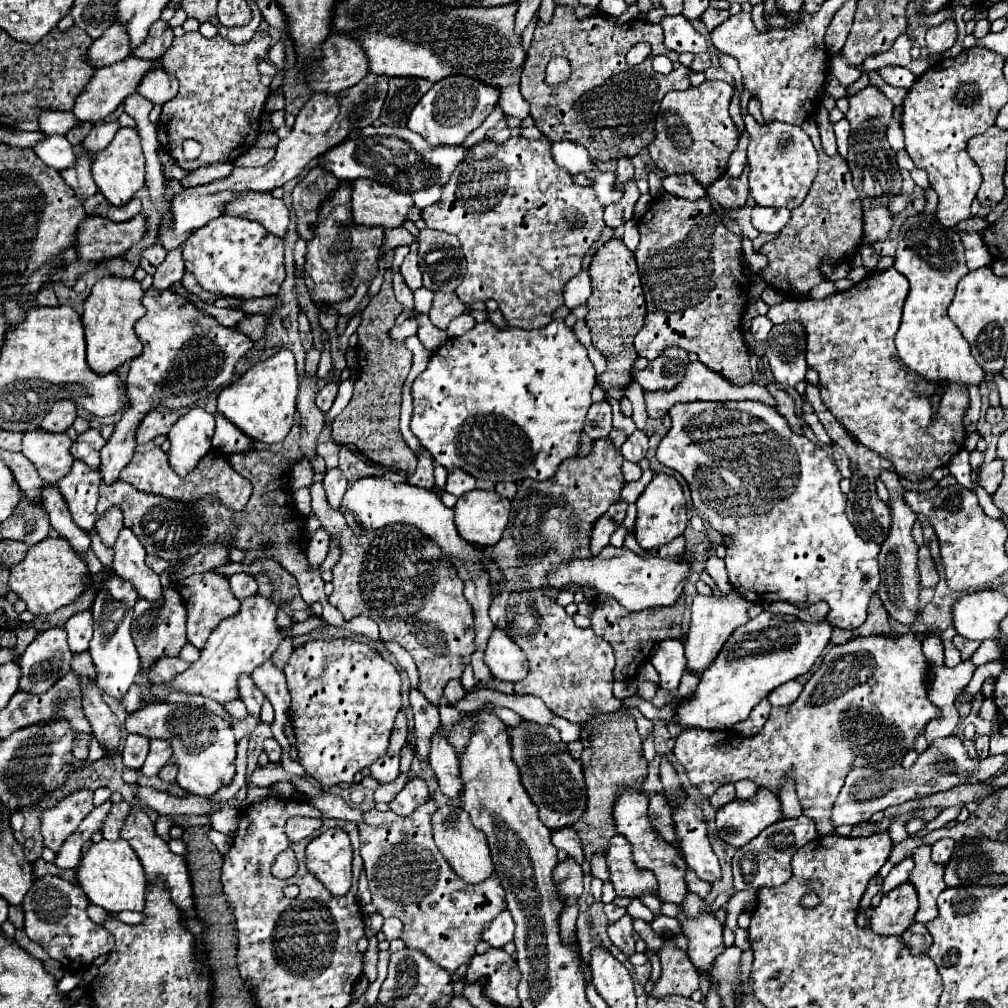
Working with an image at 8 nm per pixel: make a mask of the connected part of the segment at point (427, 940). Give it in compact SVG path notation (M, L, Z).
M434 799L420 805L420 809L416 809L416 813L412 813L410 817L398 817L392 811L388 813L380 813L376 809L366 811L364 819L358 823L360 841L362 841L360 855L364 859L368 887L372 893L372 905L378 909L378 913L382 917L398 917L404 923L400 939L406 943L408 949L422 951L436 965L440 965L448 973L454 973L460 965L472 959L484 925L488 925L492 917L496 917L506 909L506 901L504 901L504 889L496 875L484 879L482 883L472 885L462 881L454 873L454 869L442 857L442 853L438 851L432 839L430 817L434 811L436 811Z

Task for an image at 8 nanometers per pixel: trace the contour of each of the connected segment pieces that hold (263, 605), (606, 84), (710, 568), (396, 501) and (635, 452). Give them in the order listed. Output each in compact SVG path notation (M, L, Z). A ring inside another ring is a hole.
M262 595L244 599L238 617L224 619L222 625L216 627L216 631L208 639L208 645L202 649L202 657L196 663L192 663L192 667L188 671L184 671L180 677L176 677L172 687L152 685L152 701L144 701L142 689L138 685L132 685L130 693L126 693L126 697L122 701L126 713L134 713L142 705L154 703L154 699L160 699L160 697L164 697L164 693L170 693L170 691L200 693L218 703L236 699L238 697L238 687L236 687L238 675L252 673L256 667L260 667L264 661L268 661L272 657L272 653L276 651L278 643L282 641L282 635L276 625L276 613L278 613L278 607Z
M556 5L550 23L538 21L520 81L522 97L530 103L534 125L550 141L574 141L588 149L592 161L634 157L654 141L654 119L662 97L668 91L690 87L690 69L678 61L678 53L664 47L660 25L644 23L644 19L618 23L610 15L578 19L572 11L570 5ZM638 41L648 41L652 53L642 65L628 65L626 53ZM558 55L570 61L572 75L566 83L552 87L544 83L544 65ZM654 55L672 59L674 69L670 75L660 75L652 69Z
M710 555L710 559L706 561L706 573L716 581L718 589L722 593L732 591L732 585L728 581L728 575L726 575L726 569L724 569L724 559L720 559L716 555Z
M366 477L366 479L358 479L356 483L348 485L348 491L344 495L340 511L342 509L350 509L352 515L356 519L360 519L366 529L378 529L378 527L384 527L388 523L414 525L440 545L440 549L448 555L448 561L452 557L456 557L460 561L478 561L480 565L486 565L486 561L488 561L488 555L484 551L466 543L458 535L458 531L454 527L454 511L448 509L434 491L412 487L408 483L396 485L396 483L382 479L382 477Z
M644 431L632 433L622 445L622 455L632 463L638 463L646 455L646 451L648 451L648 435Z

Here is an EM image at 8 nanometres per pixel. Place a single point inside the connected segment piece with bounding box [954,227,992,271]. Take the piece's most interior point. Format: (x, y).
(977, 255)

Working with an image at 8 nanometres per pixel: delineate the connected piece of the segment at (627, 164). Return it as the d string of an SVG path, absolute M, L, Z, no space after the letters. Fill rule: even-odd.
M618 161L618 169L616 169L616 185L620 189L626 189L626 183L634 177L634 167L632 161Z

